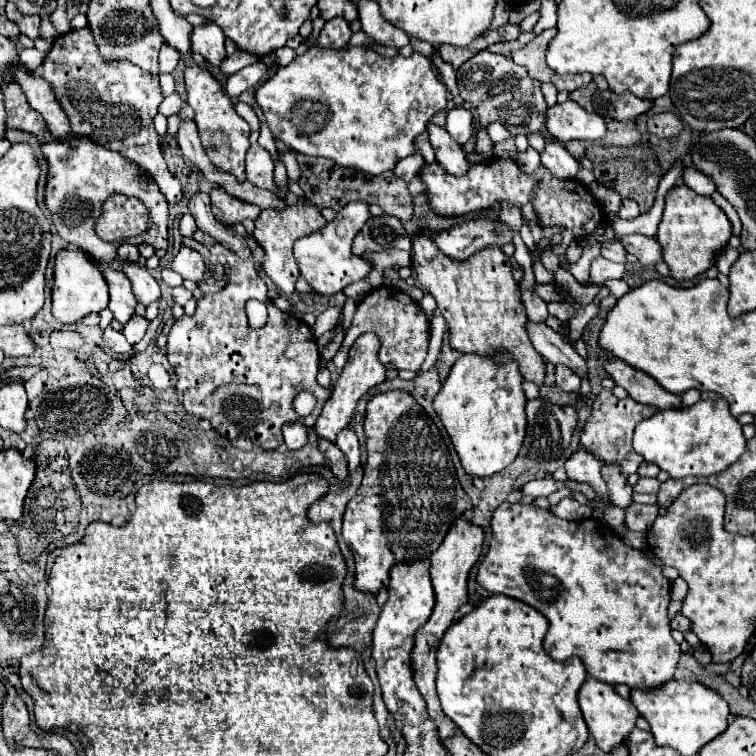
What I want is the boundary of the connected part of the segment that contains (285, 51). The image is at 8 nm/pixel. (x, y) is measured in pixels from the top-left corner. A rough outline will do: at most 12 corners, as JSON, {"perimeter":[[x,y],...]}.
{"perimeter":[[281,47],[275,51],[275,61],[279,67],[285,67],[295,59],[293,49]]}

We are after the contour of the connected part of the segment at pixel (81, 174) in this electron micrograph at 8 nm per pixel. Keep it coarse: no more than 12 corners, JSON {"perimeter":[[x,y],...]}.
{"perimeter":[[85,137],[47,141],[45,207],[95,263],[117,259],[93,225],[111,193],[151,213],[167,247],[165,195],[145,169]]}

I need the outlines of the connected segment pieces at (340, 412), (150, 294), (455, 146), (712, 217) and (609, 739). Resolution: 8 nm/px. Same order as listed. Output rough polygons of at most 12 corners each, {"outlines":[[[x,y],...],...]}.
{"outlines":[[[377,335],[351,347],[329,401],[317,437],[335,443],[357,401],[385,381]],[[123,263],[133,295],[143,305],[161,299],[159,283],[137,265]],[[429,123],[427,133],[441,167],[465,175],[469,161],[447,129]],[[687,185],[667,193],[657,241],[677,281],[715,265],[731,223]],[[587,677],[579,691],[591,737],[609,753],[639,717],[609,683]]]}

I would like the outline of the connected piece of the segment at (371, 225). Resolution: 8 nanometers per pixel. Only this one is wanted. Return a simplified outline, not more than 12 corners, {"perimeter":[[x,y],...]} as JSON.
{"perimeter":[[369,217],[353,253],[411,249],[397,217]]}

